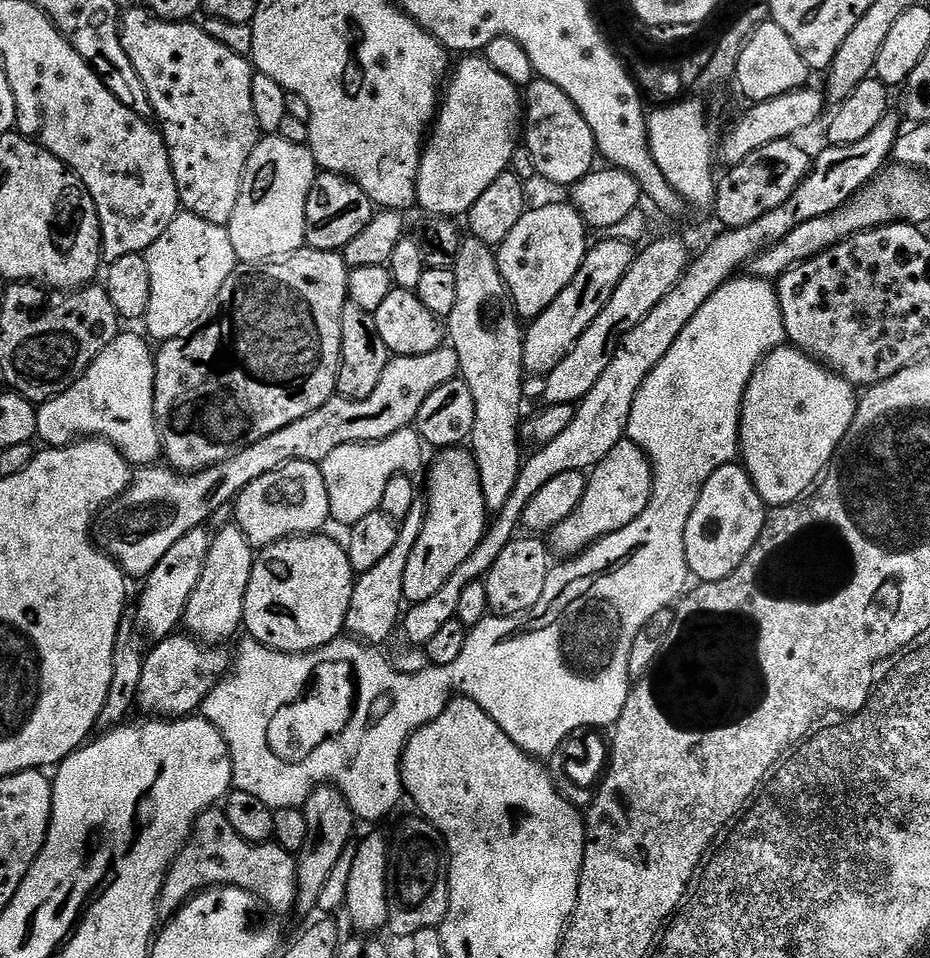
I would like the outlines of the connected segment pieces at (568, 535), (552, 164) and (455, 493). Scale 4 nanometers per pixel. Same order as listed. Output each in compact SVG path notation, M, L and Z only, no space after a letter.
M625 438L601 464L587 477L588 489L584 500L570 518L566 518L551 533L550 540L564 558L576 558L597 541L630 526L648 508L652 497L652 464L631 440Z
M537 78L526 89L526 123L522 128L522 140L523 143L528 143L528 152L532 155L532 164L536 167L537 174L552 184L579 185L593 171L592 163L598 160L596 139L586 118L582 118L572 99L549 80Z
M452 450L441 456L444 457L433 466L428 476L425 524L406 565L404 599L409 605L434 598L454 570L458 570L458 566L462 566L462 562L466 562L466 558L470 558L470 554L480 545L490 525L490 513L482 494L475 460L464 450Z

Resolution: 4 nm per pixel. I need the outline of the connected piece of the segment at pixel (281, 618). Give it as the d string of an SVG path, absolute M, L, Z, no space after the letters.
M325 534L297 536L272 544L255 557L250 586L246 590L243 627L247 635L275 652L303 654L317 652L345 631L350 610L354 573L343 543L335 544Z

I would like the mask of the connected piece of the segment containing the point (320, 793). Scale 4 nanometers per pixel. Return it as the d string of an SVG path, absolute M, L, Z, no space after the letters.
M331 784L315 788L302 811L306 818L306 842L296 856L296 908L308 912L316 908L318 894L322 894L326 878L330 878L330 870L342 858L342 850L349 847L352 827L357 827L358 821L346 797Z

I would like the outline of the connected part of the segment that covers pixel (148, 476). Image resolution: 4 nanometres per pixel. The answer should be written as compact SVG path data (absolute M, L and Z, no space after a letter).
M441 346L434 349L432 353L421 356L397 356L386 366L382 374L382 382L378 382L378 390L374 390L370 398L346 400L337 394L326 402L326 406L322 406L314 414L270 434L256 444L251 444L249 448L237 452L231 460L224 460L221 464L215 464L195 474L179 474L168 466L163 466L164 468L160 468L161 466L145 467L141 471L144 473L141 476L139 473L128 485L128 489L117 500L113 500L103 513L98 524L99 547L116 561L116 565L123 570L125 577L147 578L154 570L154 566L162 562L162 556L166 554L166 550L170 550L170 546L174 546L184 534L190 534L195 528L207 525L209 523L207 520L215 512L222 511L227 504L229 507L236 497L258 478L275 472L277 468L282 468L295 460L320 464L335 448L343 444L372 444L376 440L385 440L398 434L415 421L418 410L422 410L422 402L426 402L426 398L430 398L434 390L446 386L459 376L458 354L450 346Z

